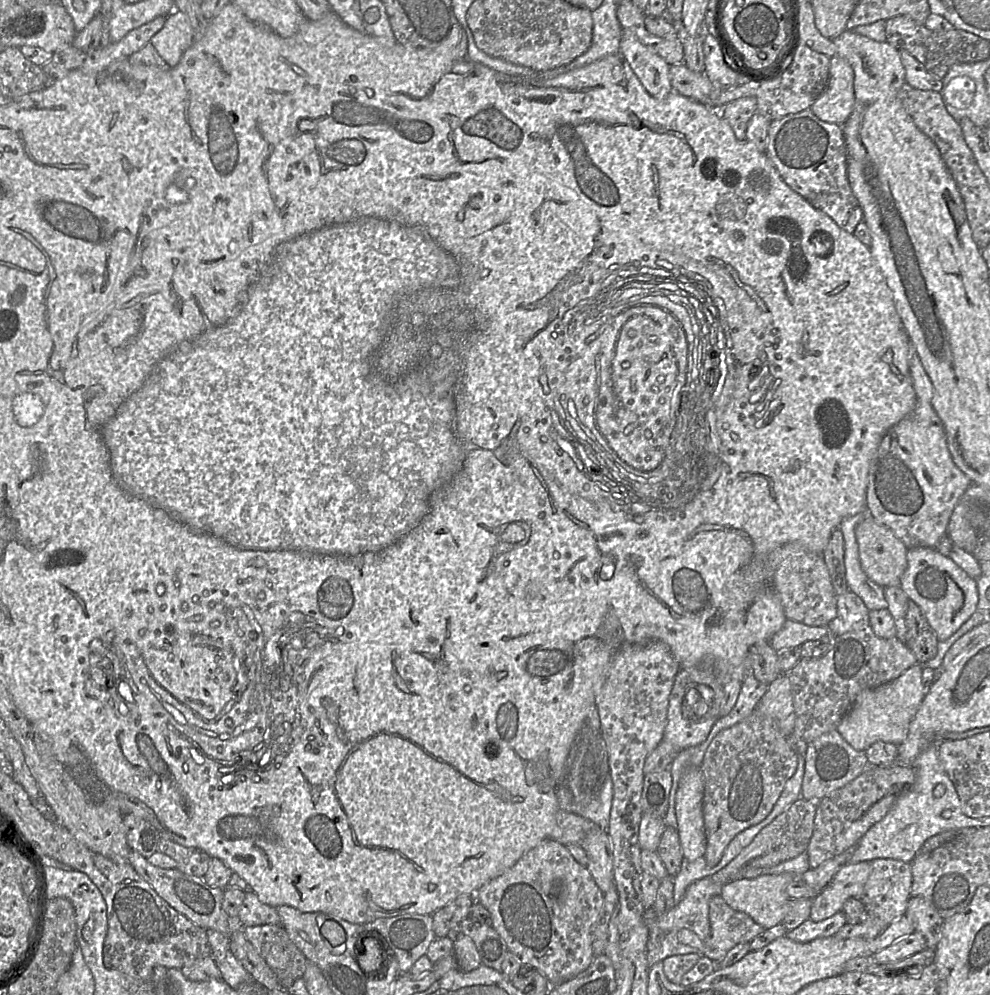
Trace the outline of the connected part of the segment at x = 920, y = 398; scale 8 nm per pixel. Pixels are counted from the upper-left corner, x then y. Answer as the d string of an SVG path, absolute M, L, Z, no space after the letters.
M912 345L910 375L916 394L914 410L893 426L874 453L868 472L867 512L890 528L909 549L935 548L947 537L950 518L971 479L954 463L943 424L933 408L933 384Z

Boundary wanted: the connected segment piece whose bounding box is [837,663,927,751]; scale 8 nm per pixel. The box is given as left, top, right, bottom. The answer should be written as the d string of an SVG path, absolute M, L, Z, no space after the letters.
M917 663L895 680L861 691L837 726L841 736L854 749L860 751L865 751L878 741L896 745L903 743L908 736L910 723L927 693L922 678L923 669L922 665Z

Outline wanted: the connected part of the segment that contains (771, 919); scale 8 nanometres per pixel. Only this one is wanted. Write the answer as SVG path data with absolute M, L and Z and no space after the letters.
M791 873L737 879L723 885L720 896L732 909L747 914L764 929L768 929L780 924L785 918L787 904L790 899L786 889L796 879L800 879L800 877Z

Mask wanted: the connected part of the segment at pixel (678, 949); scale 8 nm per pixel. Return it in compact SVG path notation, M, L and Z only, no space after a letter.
M659 927L659 930L649 934L646 946L646 957L649 968L667 957L690 954L689 945L685 945L679 940L679 934L682 930L688 929L684 927L675 935L675 931L665 932Z

